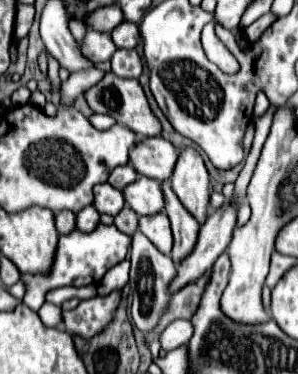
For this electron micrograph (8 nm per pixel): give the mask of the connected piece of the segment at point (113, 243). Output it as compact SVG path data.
M100 224L94 232L84 234L80 230L74 230L66 236L58 238L58 248L54 254L54 262L46 274L22 274L22 282L26 286L26 294L22 302L30 306L32 310L39 310L46 302L46 292L60 288L60 286L86 286L86 284L98 284L102 276L122 262L130 250L130 236L122 234L116 226L104 226Z

